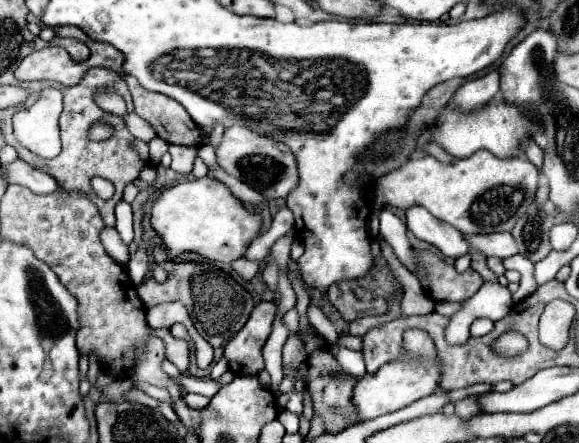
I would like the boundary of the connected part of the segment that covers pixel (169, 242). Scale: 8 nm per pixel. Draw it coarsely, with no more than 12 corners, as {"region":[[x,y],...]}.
{"region":[[206,176],[164,188],[150,224],[172,260],[228,264],[262,220]]}

